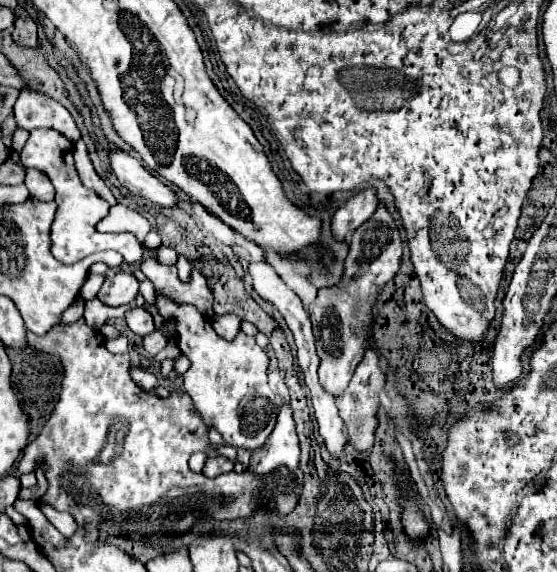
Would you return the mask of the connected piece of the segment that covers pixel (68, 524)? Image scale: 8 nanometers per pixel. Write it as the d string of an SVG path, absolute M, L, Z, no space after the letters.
M43 500L39 502L39 508L41 508L41 512L47 516L47 520L65 536L65 538L69 538L69 536L73 536L75 534L75 530L77 530L77 522L65 512L55 512L49 504L45 504Z

